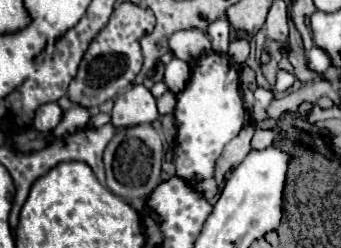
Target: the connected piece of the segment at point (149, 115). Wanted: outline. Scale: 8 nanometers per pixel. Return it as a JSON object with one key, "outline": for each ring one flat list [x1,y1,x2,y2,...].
{"outline":[[134,85,124,91,112,109,112,123,116,127,134,127,142,123,154,123,156,119,156,99,144,85]]}

